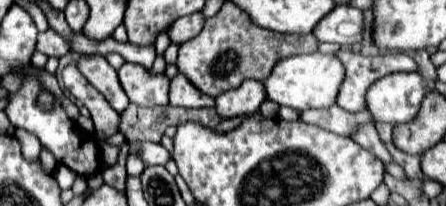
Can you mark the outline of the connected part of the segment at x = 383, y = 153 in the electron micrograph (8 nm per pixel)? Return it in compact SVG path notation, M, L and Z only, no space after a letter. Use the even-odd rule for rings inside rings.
M366 123L366 127L358 127L358 135L354 135L354 141L358 145L362 145L364 149L372 151L380 161L392 161L390 153L386 151L386 147L382 145L382 141L378 139L374 123Z

